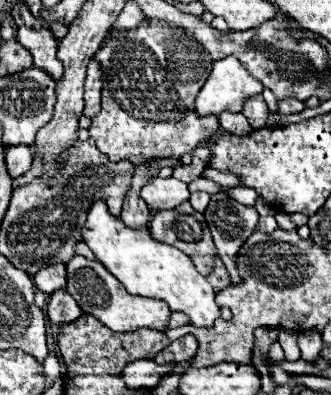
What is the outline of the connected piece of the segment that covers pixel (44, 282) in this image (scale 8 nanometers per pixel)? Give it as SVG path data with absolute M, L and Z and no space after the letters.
M56 262L52 266L42 268L34 276L34 282L36 282L36 288L42 290L44 294L52 294L52 292L64 288L66 286L66 266L64 266L64 262Z

